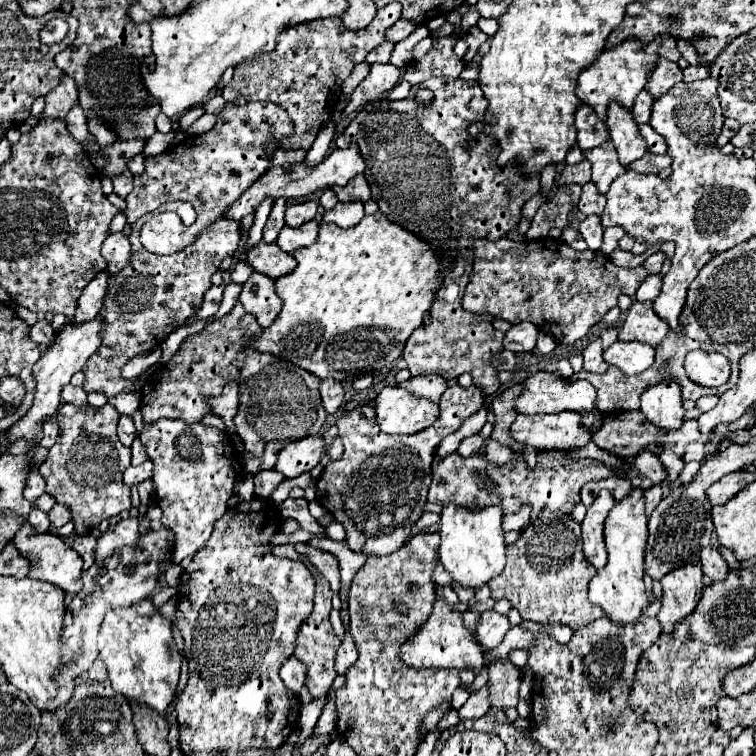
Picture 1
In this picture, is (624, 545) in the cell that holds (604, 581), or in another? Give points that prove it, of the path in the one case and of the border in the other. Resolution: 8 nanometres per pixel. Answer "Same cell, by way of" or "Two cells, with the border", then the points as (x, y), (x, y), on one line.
Same cell, by way of (619, 564)

